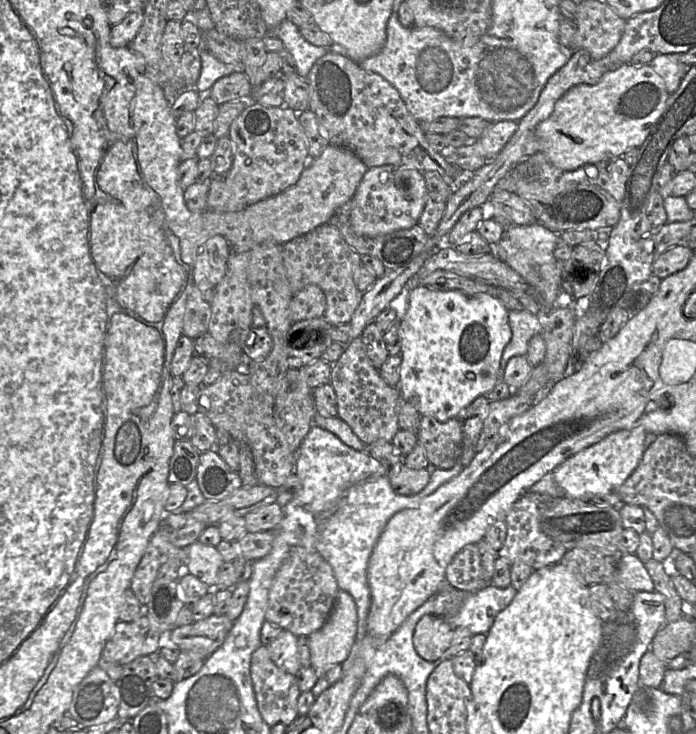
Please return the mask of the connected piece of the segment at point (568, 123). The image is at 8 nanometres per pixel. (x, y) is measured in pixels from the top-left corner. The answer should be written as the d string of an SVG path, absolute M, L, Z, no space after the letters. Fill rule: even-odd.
M623 64L606 72L594 85L570 88L556 102L550 117L535 129L541 152L550 163L565 171L621 157L629 148L643 144L669 96L664 80L649 64Z

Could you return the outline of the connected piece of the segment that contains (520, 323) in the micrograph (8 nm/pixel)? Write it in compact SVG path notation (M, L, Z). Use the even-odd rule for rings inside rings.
M526 309L509 311L509 325L512 337L501 357L498 382L503 380L505 368L510 358L514 356L526 356L530 339L534 335L543 332L543 325L538 315Z

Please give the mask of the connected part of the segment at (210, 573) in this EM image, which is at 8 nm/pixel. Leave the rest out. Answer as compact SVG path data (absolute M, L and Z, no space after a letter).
M198 541L186 549L185 571L211 589L217 589L218 571L224 560L217 548Z

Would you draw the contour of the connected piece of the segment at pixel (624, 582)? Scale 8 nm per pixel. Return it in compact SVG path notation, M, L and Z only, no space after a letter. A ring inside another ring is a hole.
M634 554L618 557L616 580L625 588L633 591L655 591L654 583L645 564Z

